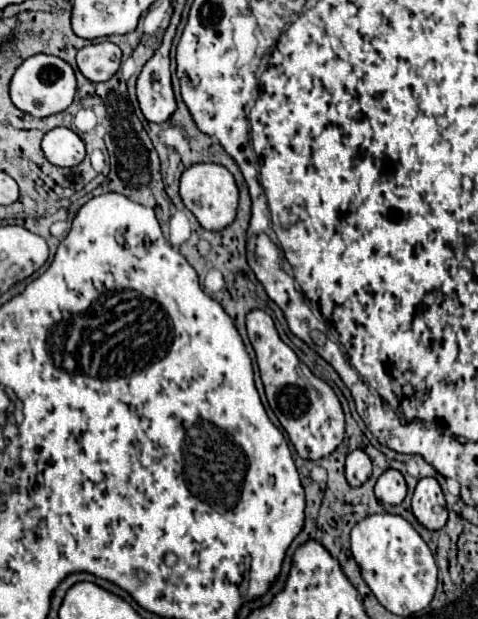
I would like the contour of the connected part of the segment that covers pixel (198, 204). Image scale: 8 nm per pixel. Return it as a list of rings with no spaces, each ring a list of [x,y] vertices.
[[[195,164],[187,168],[181,176],[181,198],[183,204],[195,214],[195,218],[205,230],[221,230],[235,220],[237,204],[239,204],[239,188],[235,184],[233,174],[225,166]]]

